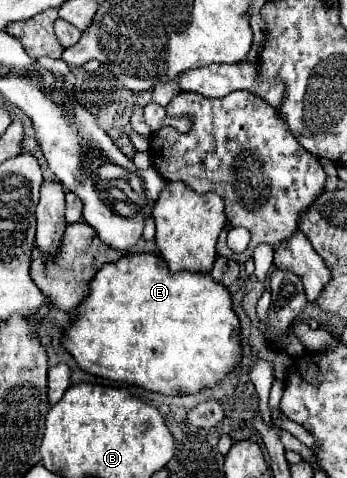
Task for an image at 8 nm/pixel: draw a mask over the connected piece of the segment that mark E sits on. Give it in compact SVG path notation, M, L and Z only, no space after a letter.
M126 254L118 262L104 264L100 268L100 272L96 272L96 276L90 282L90 296L84 300L82 306L78 306L76 320L72 322L72 326L68 328L68 332L64 336L64 346L74 356L78 366L82 370L94 374L94 376L116 380L116 382L136 384L136 386L142 386L144 390L166 394L166 396L186 396L186 394L198 394L204 388L216 386L230 372L234 372L234 368L240 366L240 362L242 362L242 342L240 342L238 334L240 334L240 320L238 320L238 316L232 308L232 296L230 296L228 288L218 284L210 274L194 274L194 272L172 274L162 256L156 256L156 254Z

